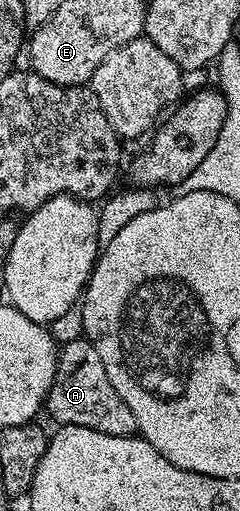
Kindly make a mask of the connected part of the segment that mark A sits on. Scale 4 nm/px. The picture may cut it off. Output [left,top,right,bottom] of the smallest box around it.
[44,337,138,436]

